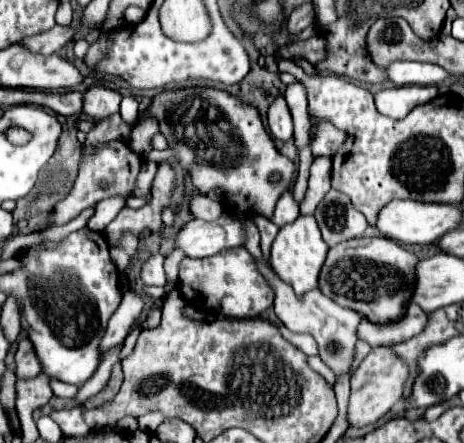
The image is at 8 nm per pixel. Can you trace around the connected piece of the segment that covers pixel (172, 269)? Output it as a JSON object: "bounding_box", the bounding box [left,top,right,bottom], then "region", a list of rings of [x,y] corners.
{"bounding_box":[164,249,186,293],"region":[[[174,249],[168,257],[166,257],[166,263],[164,263],[164,269],[166,269],[166,275],[168,275],[168,285],[166,285],[166,293],[178,283],[178,271],[180,271],[180,261],[186,259],[186,255],[180,251],[180,249]]]}

